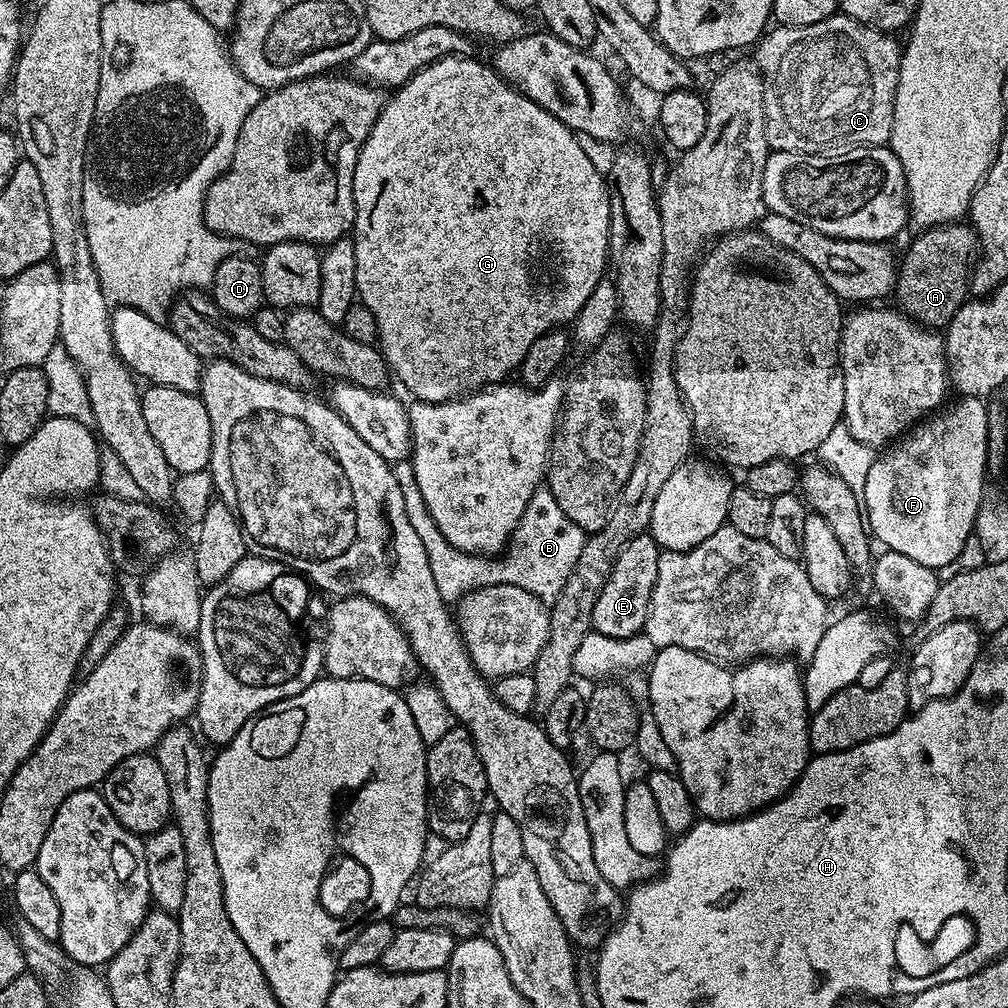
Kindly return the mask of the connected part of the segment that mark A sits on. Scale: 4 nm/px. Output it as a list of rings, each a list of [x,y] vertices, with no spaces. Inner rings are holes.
[[[967,223],[941,224],[939,228],[929,228],[921,231],[920,236],[904,252],[904,260],[899,261],[896,275],[894,297],[899,311],[909,316],[916,323],[933,330],[947,329],[948,323],[958,314],[970,296],[970,277],[974,271],[974,261],[978,256],[978,237]]]

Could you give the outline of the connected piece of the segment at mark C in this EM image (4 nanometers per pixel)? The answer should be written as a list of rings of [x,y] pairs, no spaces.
[[[843,14],[831,16],[822,22],[814,22],[814,26],[773,27],[754,48],[756,51],[754,63],[760,69],[760,76],[764,79],[764,113],[768,119],[769,145],[782,152],[801,152],[811,156],[840,156],[843,152],[849,152],[855,148],[879,148],[887,145],[892,138],[894,98],[898,86],[902,51],[901,41],[898,42],[896,39],[895,35],[881,32],[879,28],[873,28],[870,24],[861,24],[859,20]]]

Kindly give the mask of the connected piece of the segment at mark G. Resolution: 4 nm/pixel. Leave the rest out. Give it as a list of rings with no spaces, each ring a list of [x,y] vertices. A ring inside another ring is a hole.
[[[463,55],[447,56],[445,60],[439,60],[430,66],[426,66],[421,72],[416,72],[412,75],[407,82],[399,85],[393,91],[396,93],[387,97],[384,108],[380,111],[379,118],[374,122],[374,126],[358,154],[358,162],[354,166],[354,202],[356,203],[354,243],[356,246],[356,290],[358,300],[363,307],[370,310],[370,314],[374,318],[378,347],[384,353],[384,361],[388,364],[391,375],[395,379],[397,376],[413,392],[413,397],[416,400],[425,400],[431,404],[441,404],[447,400],[457,399],[465,395],[469,390],[480,390],[485,386],[507,381],[511,377],[508,375],[511,372],[513,375],[526,358],[526,350],[530,350],[531,344],[534,343],[534,338],[542,338],[542,334],[551,332],[554,328],[567,325],[567,320],[568,323],[575,321],[586,302],[586,298],[590,298],[590,294],[594,294],[594,286],[598,286],[598,282],[605,279],[606,272],[604,272],[604,267],[607,264],[609,267],[610,264],[610,233],[612,230],[613,206],[613,201],[610,199],[610,188],[601,172],[594,170],[594,165],[590,162],[590,158],[586,158],[586,154],[582,151],[582,146],[580,145],[580,136],[564,125],[558,118],[554,118],[554,114],[542,110],[542,106],[538,106],[533,100],[516,91],[512,85],[505,82],[497,74],[495,68],[487,63],[484,63],[484,65],[479,64],[476,60],[464,59],[468,58]]]

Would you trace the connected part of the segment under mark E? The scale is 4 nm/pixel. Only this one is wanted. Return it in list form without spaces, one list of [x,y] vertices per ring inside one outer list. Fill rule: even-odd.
[[[651,534],[634,537],[620,551],[620,556],[614,562],[598,594],[598,600],[594,602],[592,626],[595,631],[616,639],[630,638],[643,633],[650,606],[650,594],[654,594],[654,582],[658,582],[658,558],[661,551],[660,545]]]

